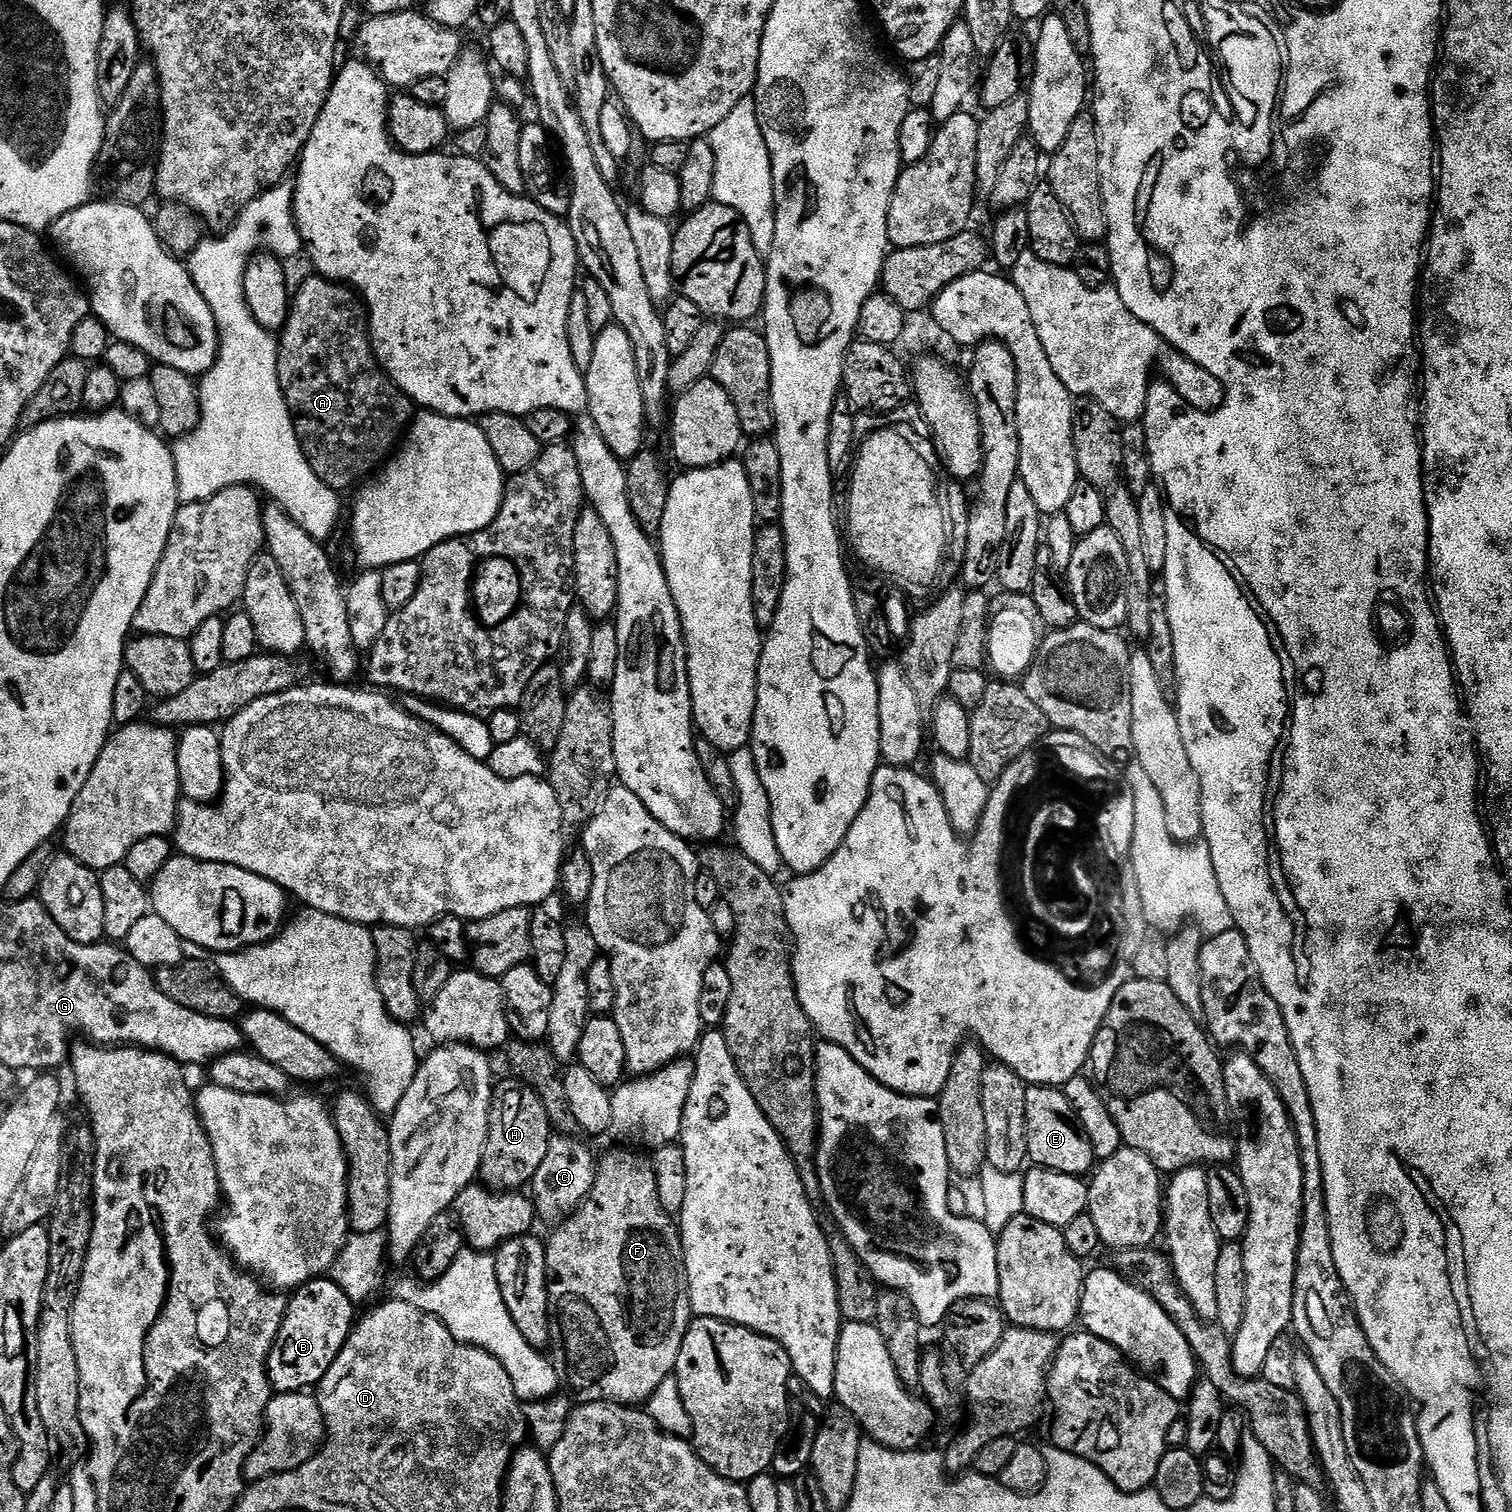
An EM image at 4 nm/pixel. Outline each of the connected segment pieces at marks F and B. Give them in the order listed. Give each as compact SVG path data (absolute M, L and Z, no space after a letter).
M636 1150L620 1151L624 1152L612 1152L605 1160L599 1161L591 1197L553 1231L556 1233L552 1237L547 1237L548 1338L550 1359L565 1389L569 1388L576 1396L584 1396L580 1398L593 1404L640 1406L655 1394L656 1387L662 1381L669 1379L675 1373L678 1350L682 1350L682 1338L686 1338L686 1330L694 1319L694 1313L688 1297L688 1275L684 1269L684 1247L680 1241L680 1229L677 1221L664 1209L662 1202L658 1202L651 1159Z
M330 1278L311 1280L291 1293L276 1345L268 1355L268 1380L273 1393L303 1392L319 1385L348 1341L358 1316L356 1308L354 1301L346 1298Z

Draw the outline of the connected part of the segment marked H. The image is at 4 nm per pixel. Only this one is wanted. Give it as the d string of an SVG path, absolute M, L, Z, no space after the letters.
M515 1078L507 1079L501 1084L499 1081L492 1089L492 1109L488 1115L488 1137L480 1158L479 1179L485 1188L490 1188L493 1192L515 1192L531 1185L534 1174L538 1174L538 1166L542 1166L542 1158L546 1158L548 1143L554 1135L554 1129L548 1120L542 1098L538 1098L538 1094L534 1094L534 1090L528 1084L523 1084Z

